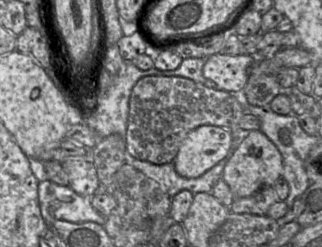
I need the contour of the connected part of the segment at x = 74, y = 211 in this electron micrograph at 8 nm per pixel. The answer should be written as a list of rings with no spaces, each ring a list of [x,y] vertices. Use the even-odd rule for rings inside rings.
[[[50,180],[38,184],[41,215],[51,228],[57,220],[74,223],[89,221],[103,226],[106,217],[93,208],[89,198],[79,195],[69,186],[60,186]]]

